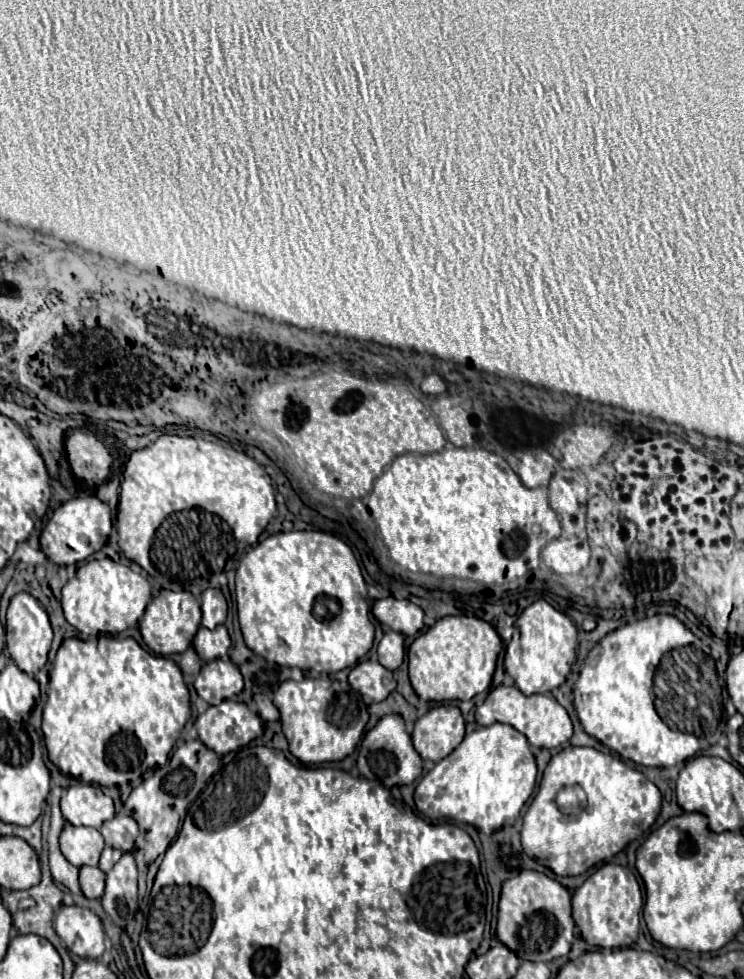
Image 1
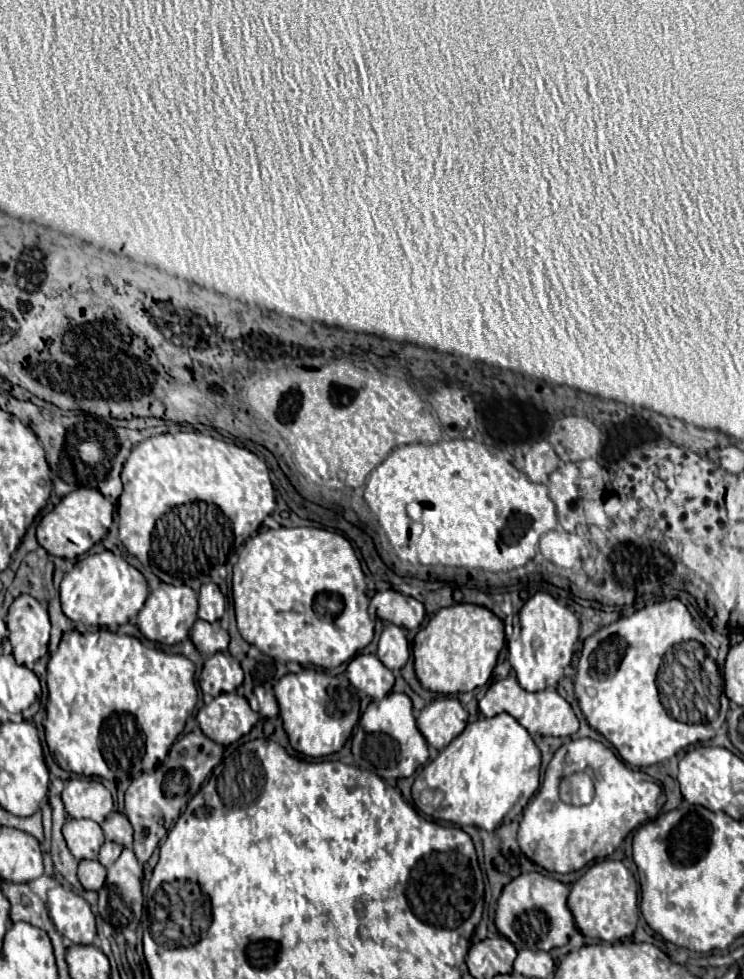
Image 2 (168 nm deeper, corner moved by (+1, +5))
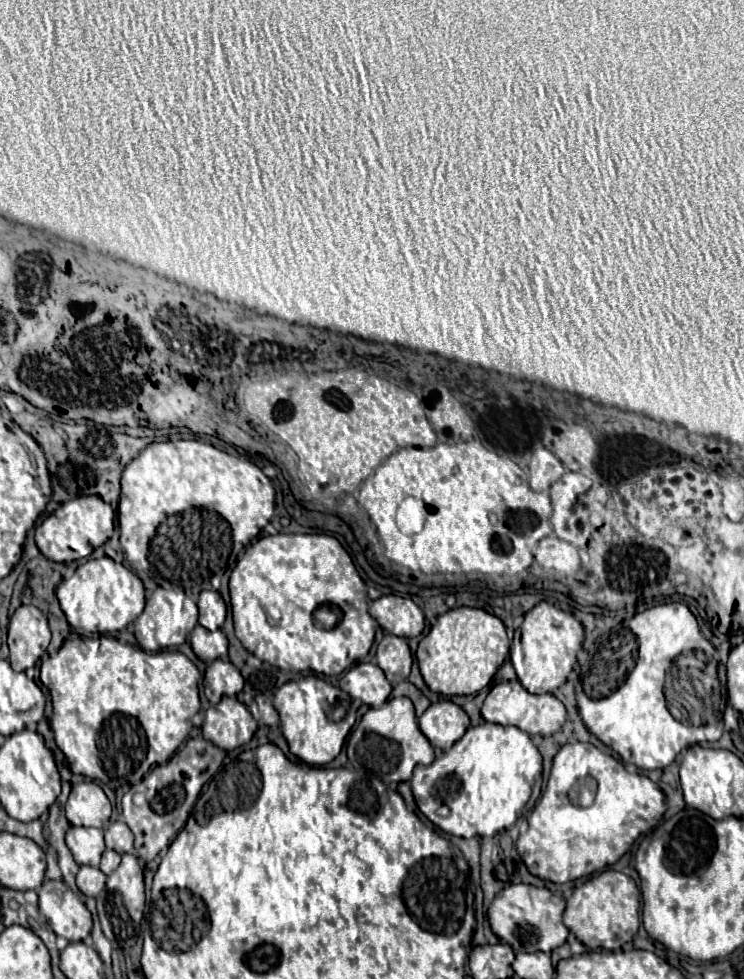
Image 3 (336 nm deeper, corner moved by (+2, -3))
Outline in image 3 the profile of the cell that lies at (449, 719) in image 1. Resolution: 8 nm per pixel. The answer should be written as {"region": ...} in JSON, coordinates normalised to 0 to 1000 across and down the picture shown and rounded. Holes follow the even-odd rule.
{"region":[[[591,716],[570,726],[570,730],[562,734],[562,741],[581,763],[602,767],[626,749],[632,734],[613,718]]]}

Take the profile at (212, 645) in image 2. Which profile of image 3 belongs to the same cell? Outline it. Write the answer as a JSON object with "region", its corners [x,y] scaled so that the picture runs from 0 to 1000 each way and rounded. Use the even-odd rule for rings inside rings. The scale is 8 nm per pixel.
{"region":[[[263,638],[255,649],[255,659],[263,671],[272,673],[274,677],[306,671],[306,653],[296,642],[280,645],[272,638]]]}

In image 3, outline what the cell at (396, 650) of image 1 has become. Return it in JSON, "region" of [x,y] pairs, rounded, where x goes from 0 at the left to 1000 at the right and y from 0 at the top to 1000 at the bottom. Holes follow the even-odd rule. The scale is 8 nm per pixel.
{"region":[[[519,649],[505,665],[508,681],[519,687],[522,696],[540,696],[551,689],[554,681],[554,667],[543,651]]]}

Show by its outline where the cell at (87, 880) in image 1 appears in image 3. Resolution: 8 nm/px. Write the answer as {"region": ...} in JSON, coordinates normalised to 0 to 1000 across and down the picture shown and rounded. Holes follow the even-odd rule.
{"region":[[[108,886],[105,890],[105,896],[102,896],[102,902],[105,902],[105,908],[116,914],[116,916],[129,916],[140,904],[142,904],[142,894],[129,888],[129,886]]]}

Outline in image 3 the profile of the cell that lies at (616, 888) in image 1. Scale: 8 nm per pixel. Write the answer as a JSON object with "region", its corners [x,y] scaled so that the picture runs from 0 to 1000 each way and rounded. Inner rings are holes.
{"region":[[[815,888],[772,908],[761,920],[758,945],[793,969],[831,969],[847,963],[860,947],[860,908],[849,896]]]}

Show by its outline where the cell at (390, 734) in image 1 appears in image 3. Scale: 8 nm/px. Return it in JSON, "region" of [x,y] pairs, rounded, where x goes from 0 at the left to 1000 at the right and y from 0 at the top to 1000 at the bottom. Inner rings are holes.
{"region":[[[535,712],[489,728],[468,755],[468,775],[481,790],[497,790],[524,802],[551,798],[559,781],[578,781],[583,777],[583,765],[562,743],[554,716],[548,712]]]}

